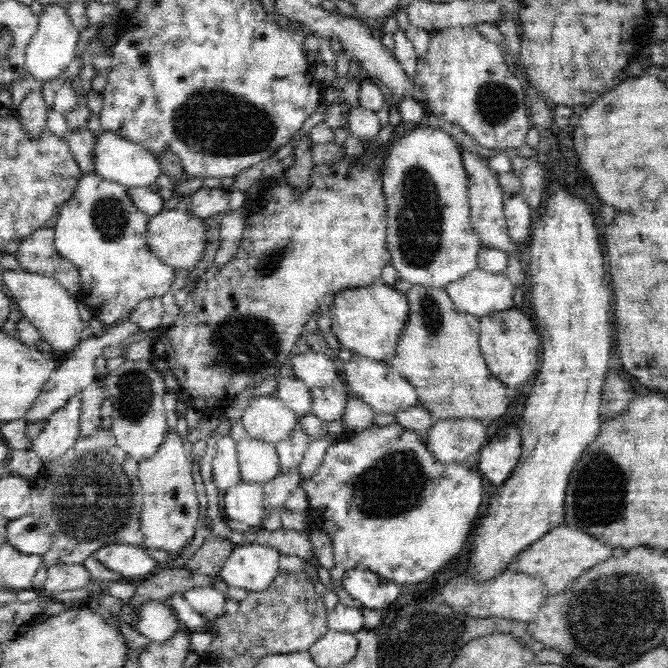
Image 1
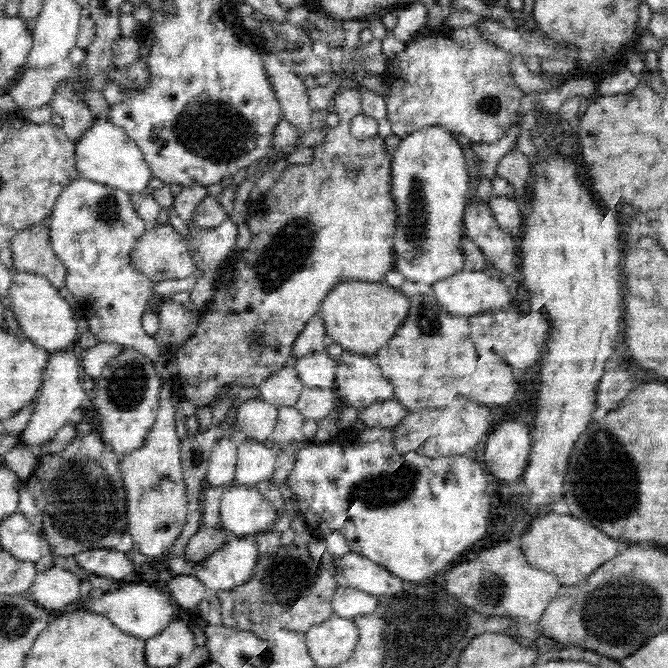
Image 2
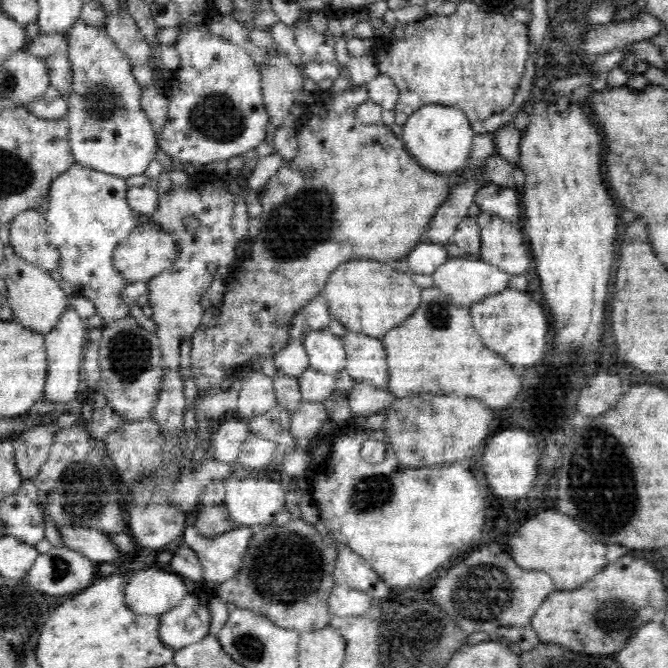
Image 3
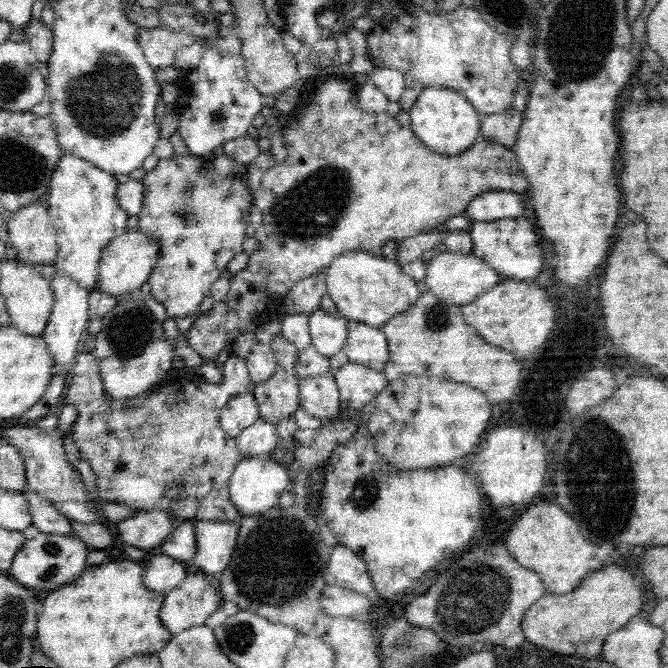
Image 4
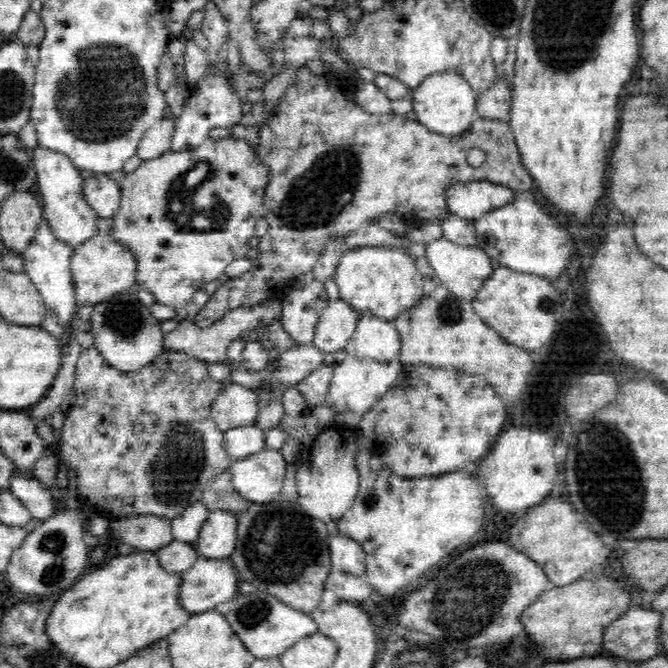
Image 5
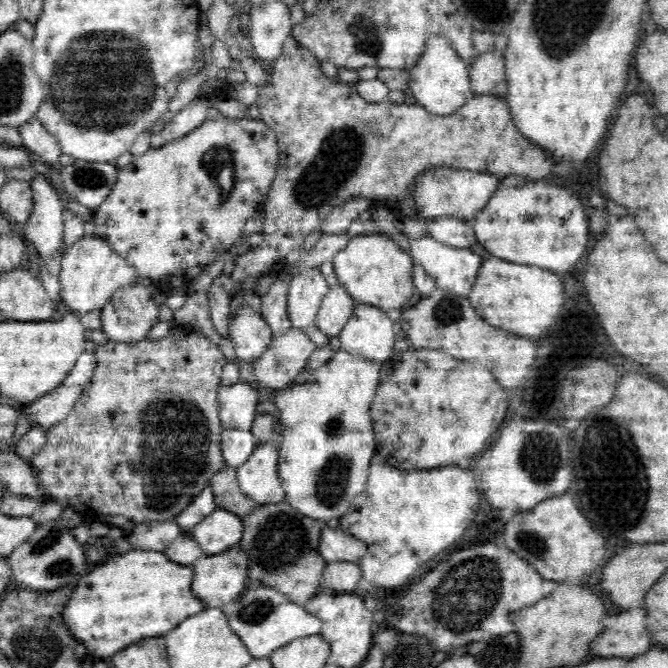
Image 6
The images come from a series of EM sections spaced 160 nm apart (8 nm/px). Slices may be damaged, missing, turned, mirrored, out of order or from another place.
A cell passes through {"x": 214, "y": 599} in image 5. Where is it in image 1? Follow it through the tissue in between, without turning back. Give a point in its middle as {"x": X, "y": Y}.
{"x": 162, "y": 659}

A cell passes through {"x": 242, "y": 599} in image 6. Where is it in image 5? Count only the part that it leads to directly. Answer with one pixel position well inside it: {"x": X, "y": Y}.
{"x": 266, "y": 626}

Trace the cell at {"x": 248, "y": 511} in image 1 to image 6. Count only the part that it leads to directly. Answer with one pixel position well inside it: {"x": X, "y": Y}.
{"x": 259, "y": 479}

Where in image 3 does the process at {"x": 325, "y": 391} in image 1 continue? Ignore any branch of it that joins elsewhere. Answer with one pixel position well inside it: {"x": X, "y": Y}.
{"x": 315, "y": 387}

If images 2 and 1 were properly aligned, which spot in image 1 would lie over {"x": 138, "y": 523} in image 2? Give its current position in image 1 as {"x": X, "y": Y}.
{"x": 146, "y": 513}

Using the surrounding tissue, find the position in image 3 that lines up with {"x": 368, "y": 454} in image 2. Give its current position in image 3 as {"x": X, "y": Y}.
{"x": 373, "y": 447}

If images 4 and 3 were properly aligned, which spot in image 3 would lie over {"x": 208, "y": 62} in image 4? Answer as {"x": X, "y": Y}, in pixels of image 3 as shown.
{"x": 208, "y": 58}

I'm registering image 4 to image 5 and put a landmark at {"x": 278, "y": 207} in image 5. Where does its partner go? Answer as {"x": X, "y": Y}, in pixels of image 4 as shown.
{"x": 276, "y": 202}

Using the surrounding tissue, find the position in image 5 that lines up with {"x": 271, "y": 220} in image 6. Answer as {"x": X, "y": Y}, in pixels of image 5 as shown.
{"x": 273, "y": 224}

